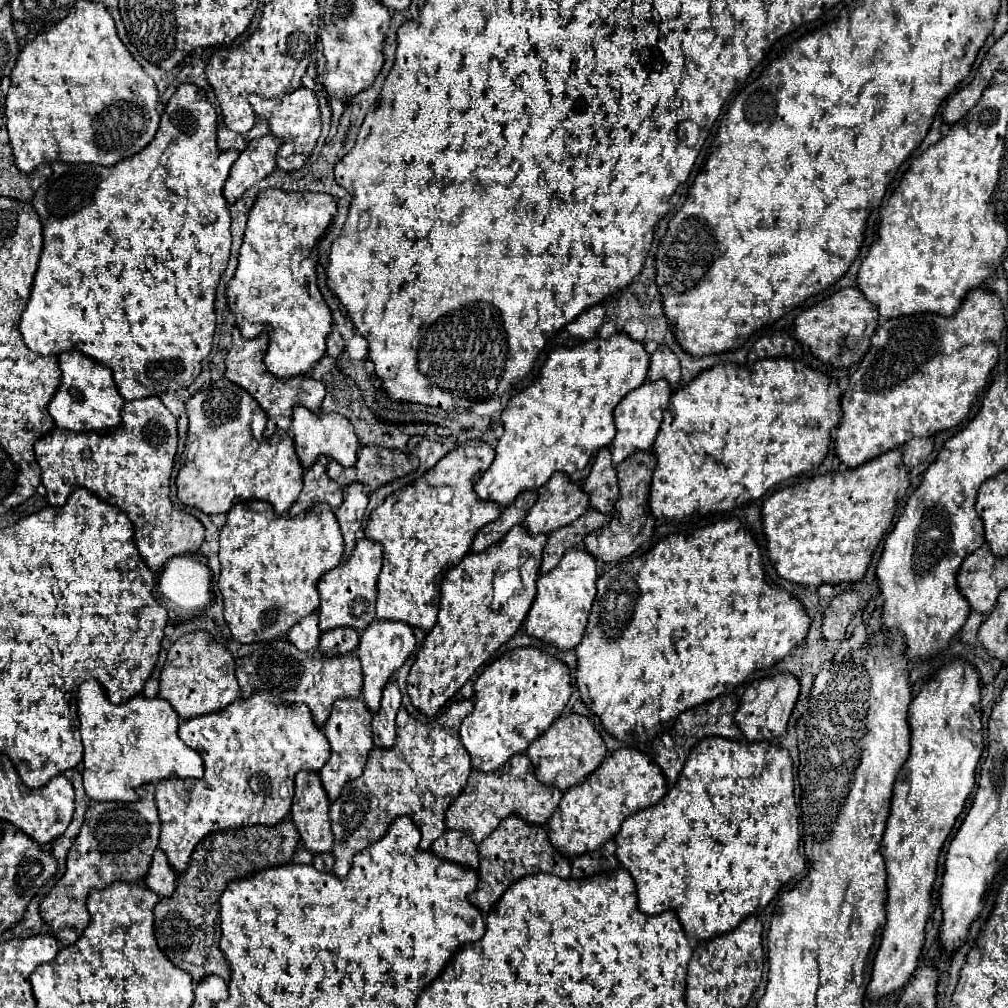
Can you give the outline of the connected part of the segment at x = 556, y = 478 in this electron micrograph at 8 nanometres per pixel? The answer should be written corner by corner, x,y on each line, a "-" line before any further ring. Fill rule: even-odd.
556,472
548,484
538,490
538,500
530,508
524,528
528,534
550,534
574,522
588,506
582,486
566,480
562,472

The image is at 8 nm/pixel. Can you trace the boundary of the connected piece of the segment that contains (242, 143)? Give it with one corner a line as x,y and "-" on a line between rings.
222,126
218,130
218,148
220,150
238,150
238,152
242,152
246,148
246,138
242,134
234,134
234,132
226,130
226,126

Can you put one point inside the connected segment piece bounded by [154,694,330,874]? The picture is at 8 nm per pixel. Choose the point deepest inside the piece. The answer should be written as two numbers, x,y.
252,749

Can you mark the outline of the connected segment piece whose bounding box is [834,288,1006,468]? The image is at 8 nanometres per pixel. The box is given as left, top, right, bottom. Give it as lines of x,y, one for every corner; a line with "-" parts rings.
982,288
972,290
960,304
960,310
950,318
916,314
892,318
880,324
866,358
858,364
848,382
848,390
842,394
842,420
838,424
834,444
834,452
840,462
848,468
856,468
888,450
902,448
910,436
926,438
940,430
958,426
970,414
972,402
984,388
990,370
998,362
998,346
992,340
1000,340
1004,328
1006,312
1000,298
984,292

